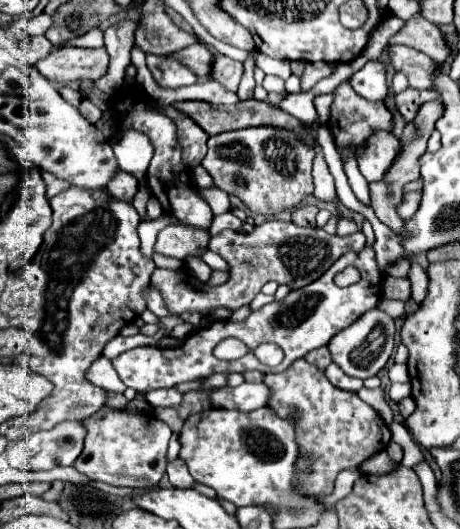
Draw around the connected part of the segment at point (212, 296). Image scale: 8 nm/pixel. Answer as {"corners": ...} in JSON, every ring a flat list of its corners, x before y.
{"corners":[[265,220,261,226,255,226,253,232,243,234,232,229,225,229,217,235,211,236,208,249,219,254,229,264,229,280,221,286,209,286,199,282,189,272,171,272,171,270,156,268,151,274,151,286,161,294,167,310,171,314,183,312,201,312,207,314,215,308,229,308,237,310,261,292,261,286,269,280,279,284,289,284,293,290,307,286,315,278,319,278,339,256,345,252,359,252,365,248,363,232,355,232,351,236,329,236,325,230,319,228,301,228,293,222,285,220]]}

